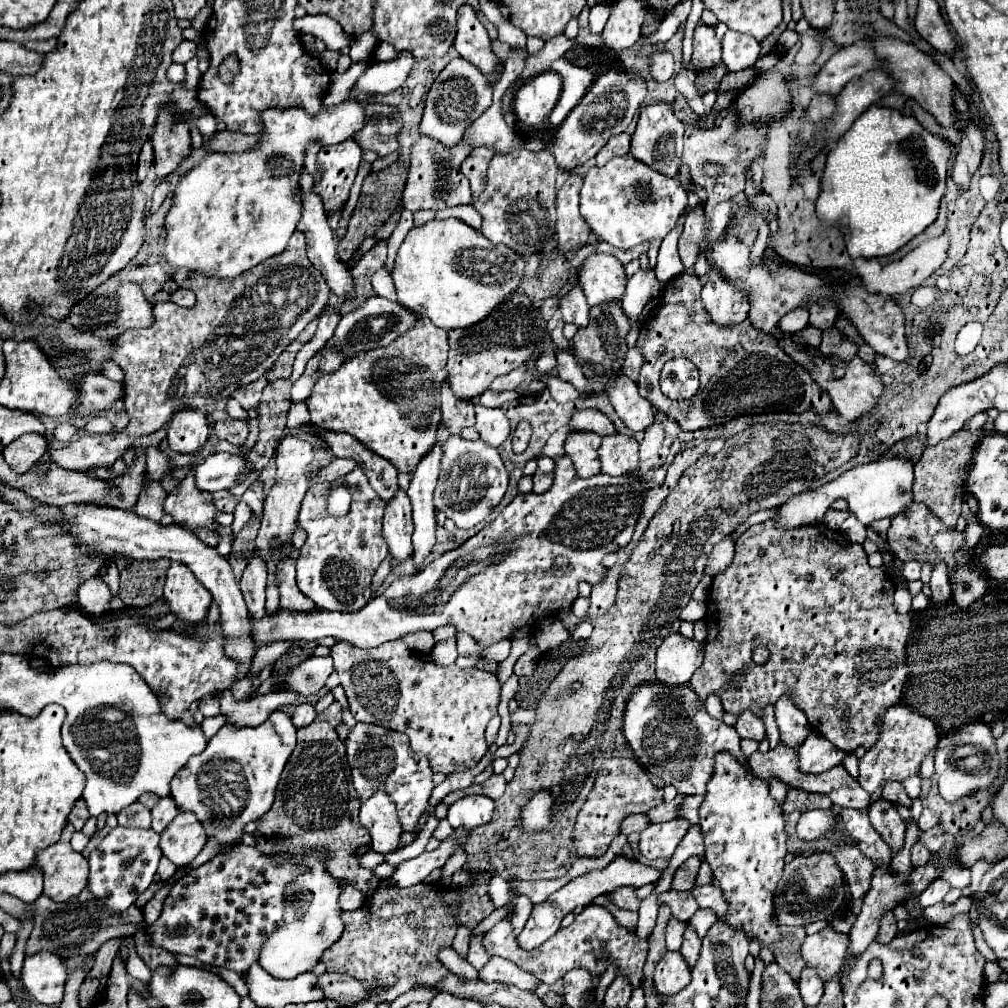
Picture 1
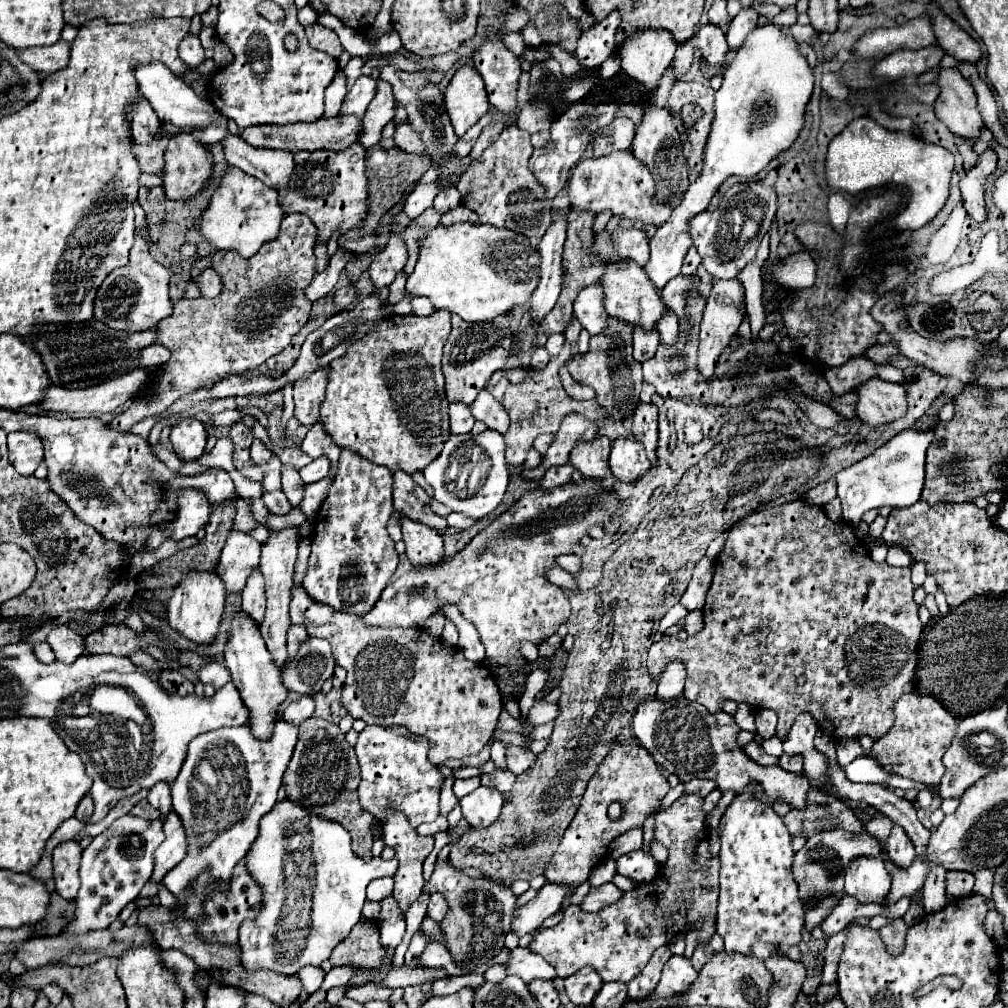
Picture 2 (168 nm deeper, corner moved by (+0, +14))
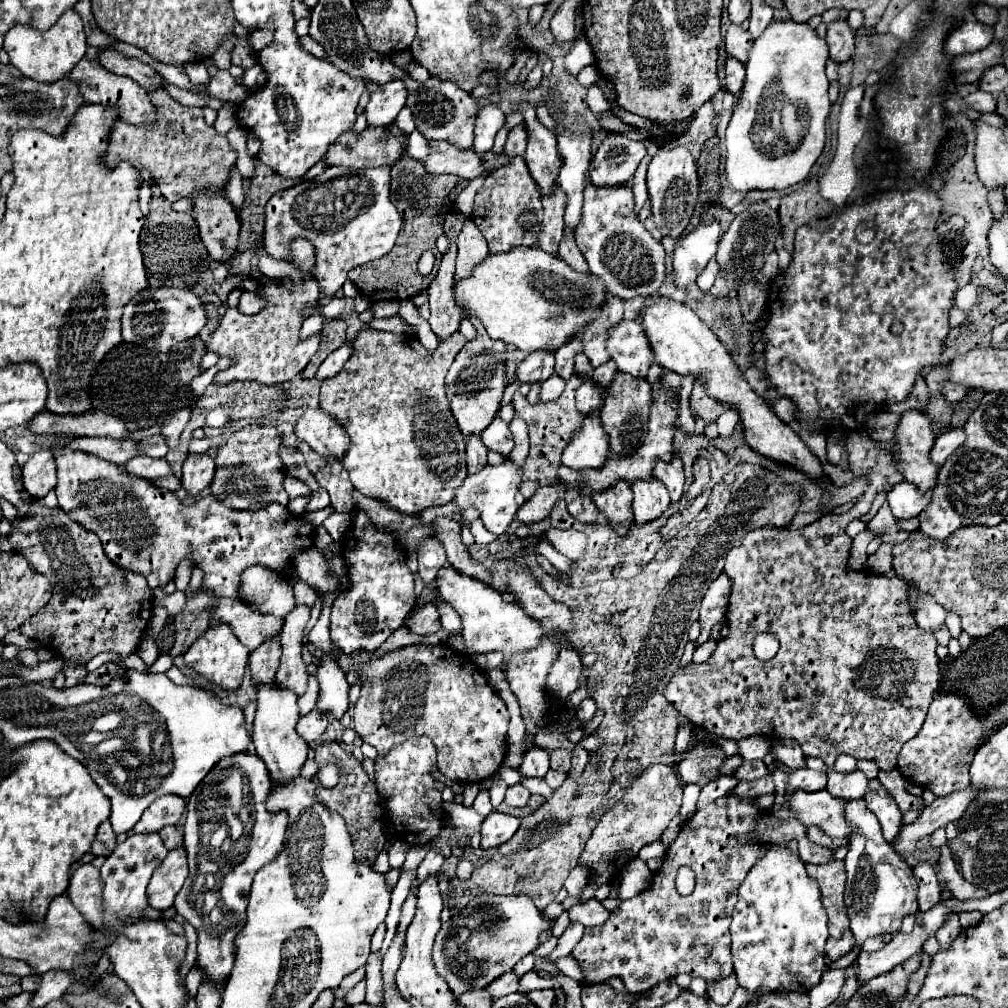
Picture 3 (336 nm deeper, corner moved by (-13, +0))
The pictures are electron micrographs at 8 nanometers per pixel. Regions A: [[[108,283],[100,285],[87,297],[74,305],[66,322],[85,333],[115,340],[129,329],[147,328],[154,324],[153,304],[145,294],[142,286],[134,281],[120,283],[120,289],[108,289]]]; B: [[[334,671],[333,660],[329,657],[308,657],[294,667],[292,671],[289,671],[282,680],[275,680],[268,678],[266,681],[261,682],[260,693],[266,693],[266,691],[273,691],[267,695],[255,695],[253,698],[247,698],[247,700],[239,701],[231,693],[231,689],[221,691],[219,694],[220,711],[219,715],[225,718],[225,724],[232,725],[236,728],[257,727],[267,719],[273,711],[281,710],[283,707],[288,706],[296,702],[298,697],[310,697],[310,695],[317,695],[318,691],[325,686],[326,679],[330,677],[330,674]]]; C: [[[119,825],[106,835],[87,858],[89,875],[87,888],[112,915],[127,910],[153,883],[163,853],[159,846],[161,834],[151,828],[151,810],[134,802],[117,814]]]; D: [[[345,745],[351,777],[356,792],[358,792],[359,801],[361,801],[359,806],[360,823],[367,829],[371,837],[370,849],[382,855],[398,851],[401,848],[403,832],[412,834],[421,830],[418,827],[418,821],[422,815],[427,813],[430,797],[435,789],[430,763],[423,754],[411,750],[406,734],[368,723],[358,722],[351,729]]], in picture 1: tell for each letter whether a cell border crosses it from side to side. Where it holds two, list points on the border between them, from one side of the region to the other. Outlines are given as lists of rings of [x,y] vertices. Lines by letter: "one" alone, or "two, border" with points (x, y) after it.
A: one
B: two, border (273, 692), (285, 689), (295, 691), (299, 695)
C: two, border (119, 825), (135, 827), (151, 828)
D: two, border (361, 802), (378, 791), (383, 792), (394, 803), (398, 822), (403, 831)

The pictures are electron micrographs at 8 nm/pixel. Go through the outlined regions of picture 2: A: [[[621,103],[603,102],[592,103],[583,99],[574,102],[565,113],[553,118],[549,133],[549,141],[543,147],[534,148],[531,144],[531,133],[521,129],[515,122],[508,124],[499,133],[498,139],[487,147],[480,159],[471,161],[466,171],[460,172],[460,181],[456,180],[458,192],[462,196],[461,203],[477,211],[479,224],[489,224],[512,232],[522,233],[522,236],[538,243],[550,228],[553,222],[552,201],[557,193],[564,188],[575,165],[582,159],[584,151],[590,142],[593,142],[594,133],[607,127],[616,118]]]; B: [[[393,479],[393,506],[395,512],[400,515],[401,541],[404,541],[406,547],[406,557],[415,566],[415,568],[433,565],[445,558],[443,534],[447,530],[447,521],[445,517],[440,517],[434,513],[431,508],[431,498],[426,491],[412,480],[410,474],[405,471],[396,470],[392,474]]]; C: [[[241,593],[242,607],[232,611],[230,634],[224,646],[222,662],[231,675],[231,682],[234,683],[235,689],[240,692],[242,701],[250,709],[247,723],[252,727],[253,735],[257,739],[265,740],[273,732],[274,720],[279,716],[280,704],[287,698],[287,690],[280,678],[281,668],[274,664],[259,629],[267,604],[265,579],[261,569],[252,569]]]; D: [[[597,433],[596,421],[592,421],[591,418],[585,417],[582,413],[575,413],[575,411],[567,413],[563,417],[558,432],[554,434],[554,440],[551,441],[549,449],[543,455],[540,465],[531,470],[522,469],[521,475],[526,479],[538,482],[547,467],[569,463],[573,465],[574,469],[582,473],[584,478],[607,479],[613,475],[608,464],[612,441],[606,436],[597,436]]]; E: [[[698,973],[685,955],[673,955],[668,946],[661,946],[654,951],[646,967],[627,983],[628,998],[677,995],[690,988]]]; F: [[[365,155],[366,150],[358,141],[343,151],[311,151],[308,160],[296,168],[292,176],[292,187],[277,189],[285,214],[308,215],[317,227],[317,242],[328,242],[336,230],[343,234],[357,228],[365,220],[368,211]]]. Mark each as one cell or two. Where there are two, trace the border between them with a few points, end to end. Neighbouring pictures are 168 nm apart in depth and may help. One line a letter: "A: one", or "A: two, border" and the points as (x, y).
A: two, border (534, 148), (529, 156), (529, 170), (551, 199)
B: two, border (399, 512), (402, 511), (411, 519), (428, 524), (441, 533)
C: two, border (241, 608), (247, 615), (259, 623)
D: two, border (597, 436), (588, 440), (578, 440), (569, 452), (569, 462)
E: two, border (672, 954), (662, 965), (652, 995)
F: one

